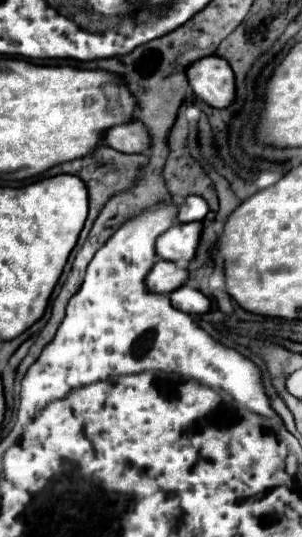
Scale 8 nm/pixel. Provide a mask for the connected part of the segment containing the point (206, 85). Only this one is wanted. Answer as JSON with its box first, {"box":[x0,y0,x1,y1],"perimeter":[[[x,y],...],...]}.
{"box":[187,55,235,109],"perimeter":[[[209,55],[187,69],[193,93],[211,107],[223,109],[235,101],[235,77],[223,57]]]}

